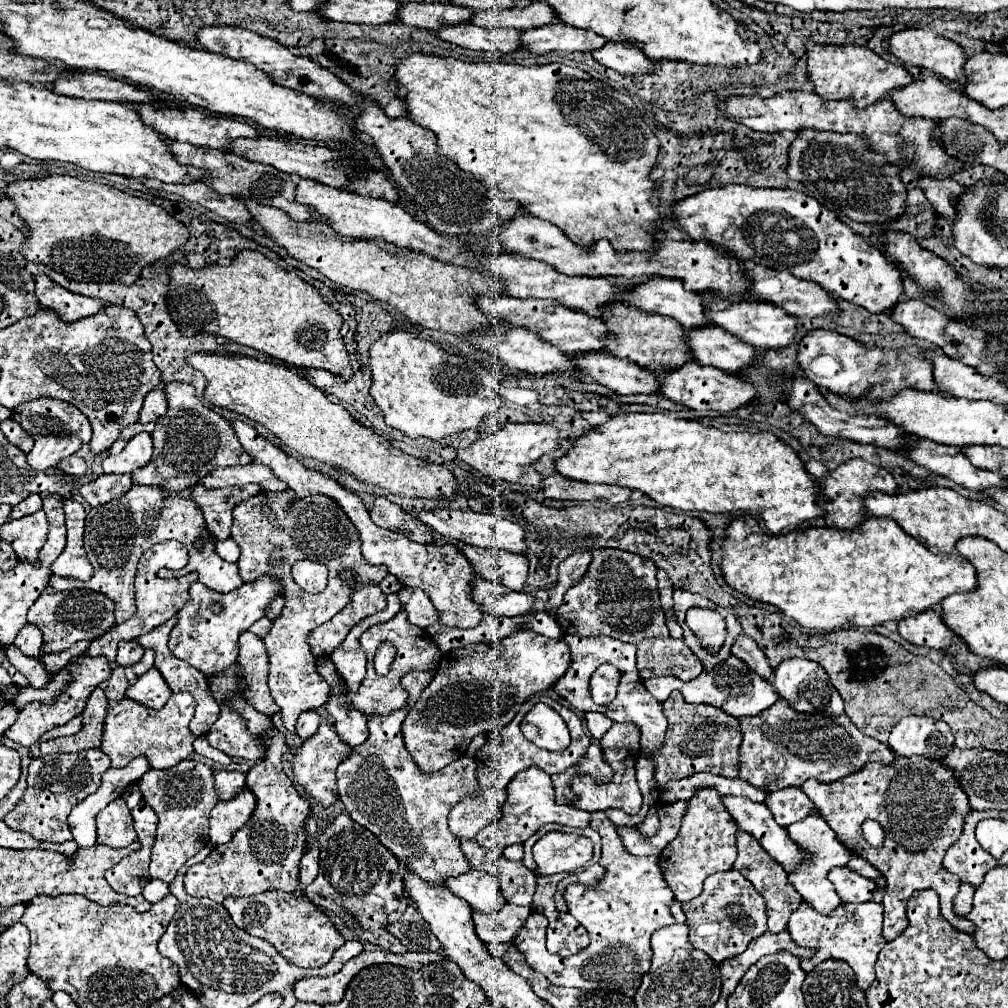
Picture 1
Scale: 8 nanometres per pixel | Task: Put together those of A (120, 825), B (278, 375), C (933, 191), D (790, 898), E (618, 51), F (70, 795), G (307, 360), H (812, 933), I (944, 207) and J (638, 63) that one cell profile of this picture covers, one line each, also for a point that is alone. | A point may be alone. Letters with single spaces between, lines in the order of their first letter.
A
B
C I
D
E J
F
G
H

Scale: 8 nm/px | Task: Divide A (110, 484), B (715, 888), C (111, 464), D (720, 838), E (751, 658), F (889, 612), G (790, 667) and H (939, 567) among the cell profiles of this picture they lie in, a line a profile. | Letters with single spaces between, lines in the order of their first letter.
A
B
C
D
E
F H
G

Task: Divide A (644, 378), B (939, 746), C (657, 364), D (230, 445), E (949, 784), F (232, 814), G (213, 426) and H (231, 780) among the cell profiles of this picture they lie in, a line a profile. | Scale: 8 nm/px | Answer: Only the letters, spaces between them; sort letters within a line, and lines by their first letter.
A
B
C
D G
E
F
H

